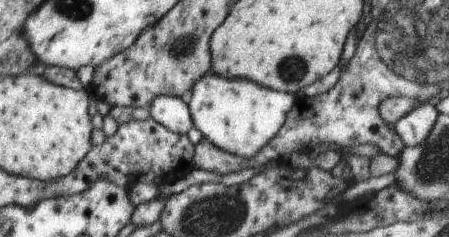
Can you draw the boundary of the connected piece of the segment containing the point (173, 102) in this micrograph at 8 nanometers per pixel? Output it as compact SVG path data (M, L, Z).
M158 95L149 104L151 117L176 134L187 134L193 127L189 104L181 97Z

